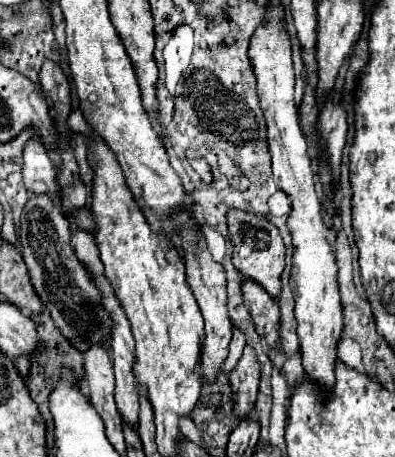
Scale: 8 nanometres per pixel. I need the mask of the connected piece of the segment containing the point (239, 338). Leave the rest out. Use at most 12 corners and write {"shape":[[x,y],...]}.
{"shape":[[233,329],[229,355],[221,367],[225,375],[233,371],[245,349],[245,335]]}

